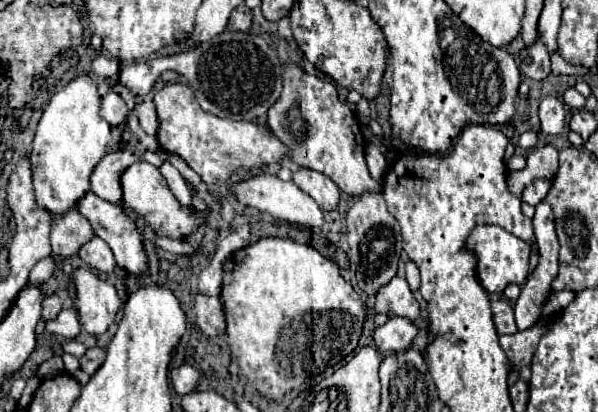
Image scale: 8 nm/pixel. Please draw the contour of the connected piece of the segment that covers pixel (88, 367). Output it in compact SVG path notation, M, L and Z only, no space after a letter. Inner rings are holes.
M95 346L95 348L89 348L87 354L83 358L79 358L81 362L81 370L87 372L89 376L93 376L97 372L97 368L101 368L101 364L105 362L105 350Z

